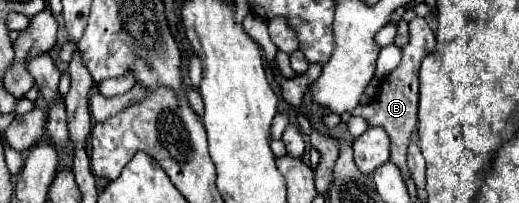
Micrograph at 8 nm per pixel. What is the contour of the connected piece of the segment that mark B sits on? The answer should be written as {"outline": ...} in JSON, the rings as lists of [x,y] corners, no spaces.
{"outline":[[[417,16],[409,22],[409,32],[411,38],[407,42],[407,46],[403,46],[403,60],[401,64],[383,80],[379,96],[365,104],[365,106],[357,106],[351,116],[361,116],[367,120],[369,128],[373,126],[381,126],[389,138],[391,138],[391,162],[401,170],[403,180],[407,182],[411,178],[411,170],[407,166],[407,148],[411,142],[411,134],[417,130],[417,100],[419,100],[419,66],[423,62],[423,58],[435,48],[435,34],[429,28],[427,20]]]}

